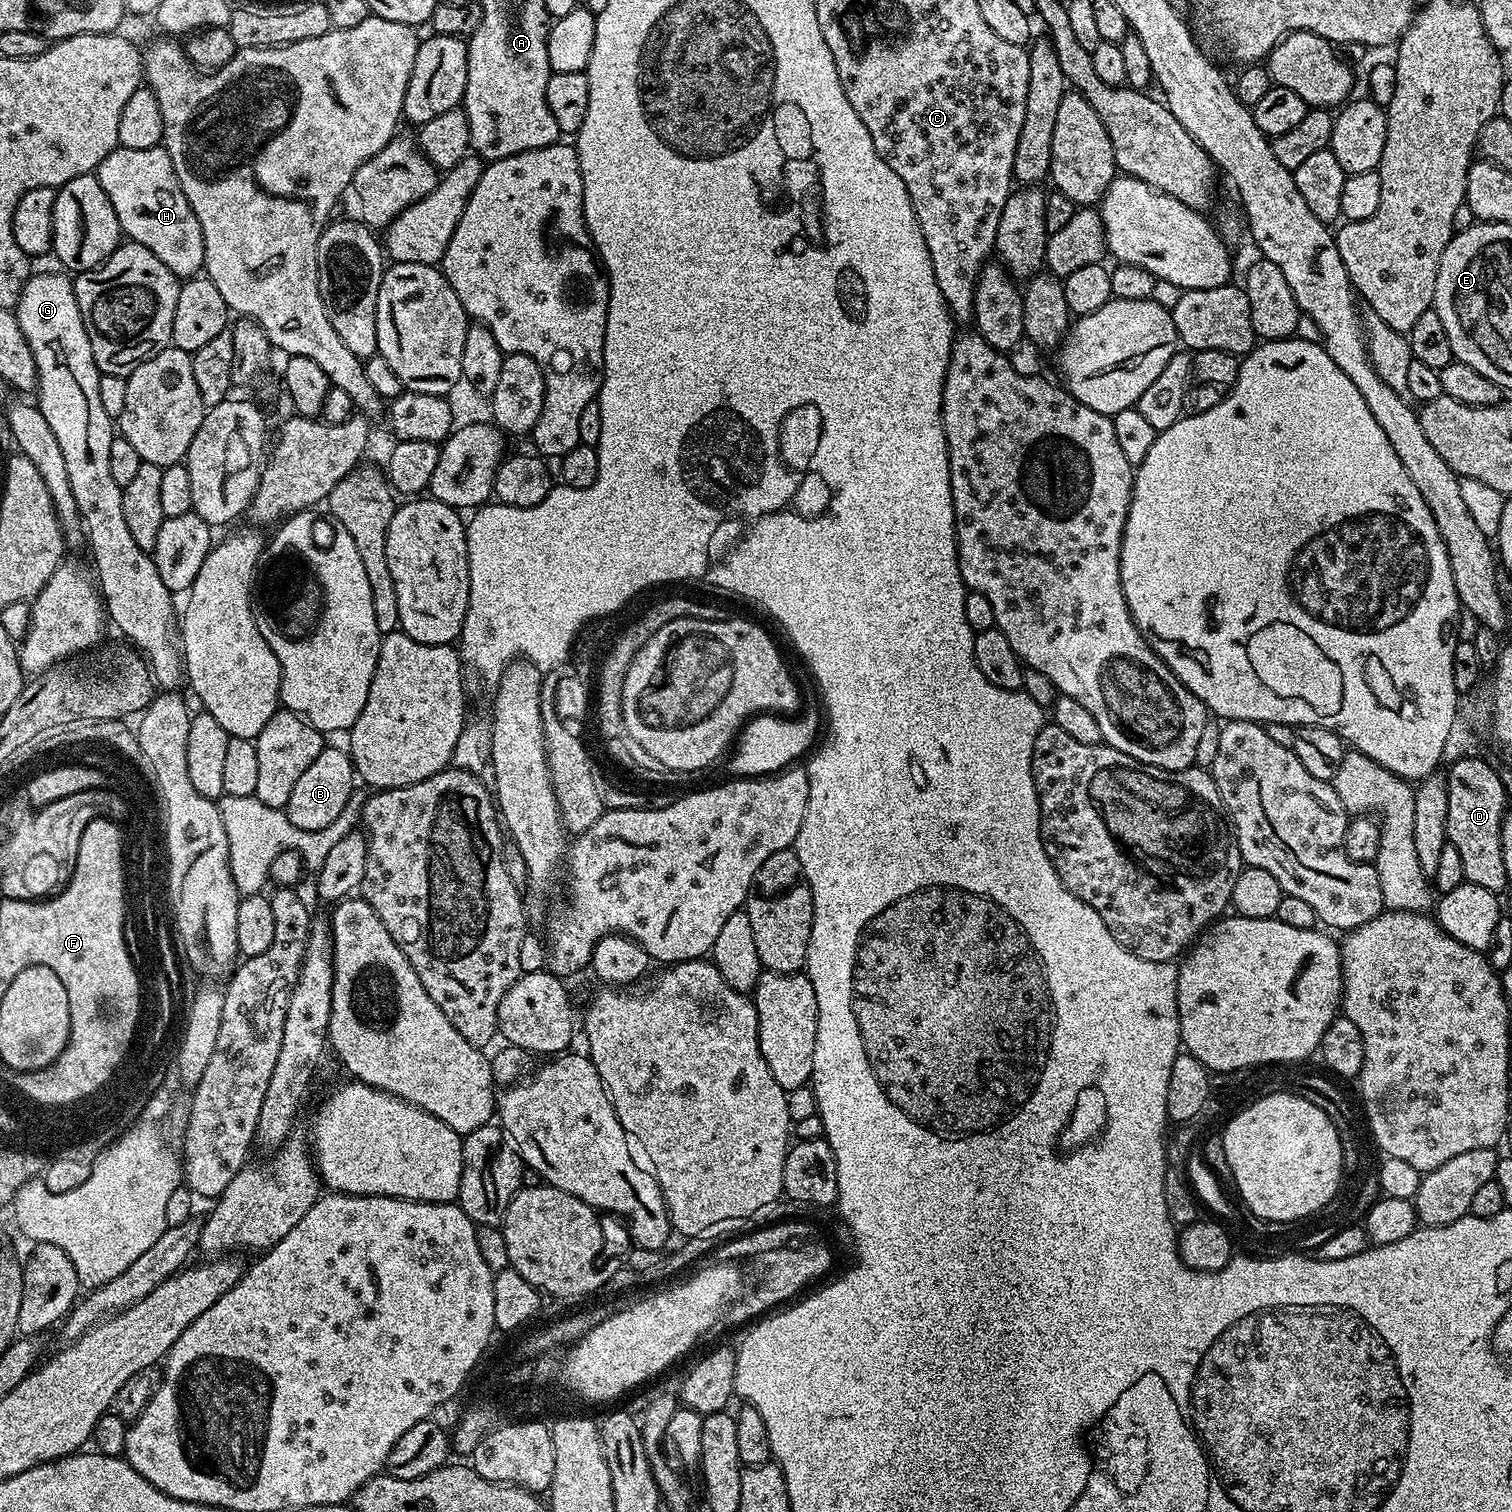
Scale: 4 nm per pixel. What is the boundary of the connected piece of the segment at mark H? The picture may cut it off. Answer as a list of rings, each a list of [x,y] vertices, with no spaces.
[[[118,146],[101,162],[98,175],[114,214],[118,214],[120,231],[131,243],[146,246],[178,278],[195,277],[203,269],[202,226],[186,202],[186,194],[182,194],[174,162],[164,147],[130,150]]]

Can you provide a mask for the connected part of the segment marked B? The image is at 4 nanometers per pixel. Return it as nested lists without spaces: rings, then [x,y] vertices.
[[[324,747],[318,758],[298,777],[298,782],[294,782],[294,790],[290,790],[290,798],[283,810],[286,818],[301,830],[318,831],[330,826],[350,799],[358,777],[351,755],[340,748]]]

